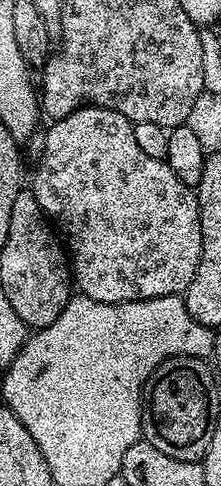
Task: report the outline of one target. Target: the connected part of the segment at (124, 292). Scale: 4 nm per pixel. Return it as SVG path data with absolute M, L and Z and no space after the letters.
M88 105L74 109L68 117L58 118L52 125L55 126L43 141L43 154L35 169L33 192L44 214L65 238L78 292L110 305L186 294L201 259L201 219L196 190L181 183L166 161L149 159L137 144L133 122L117 111Z

